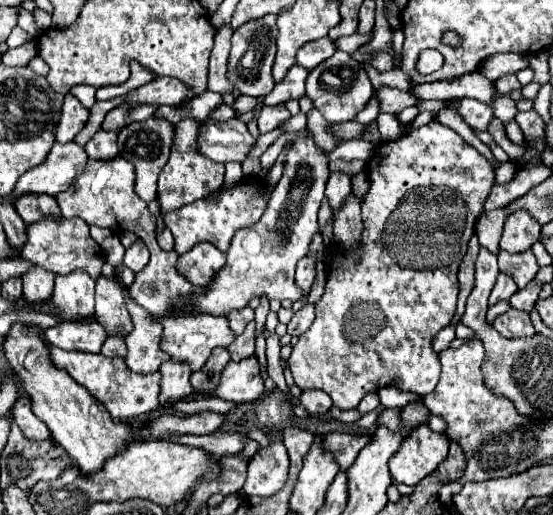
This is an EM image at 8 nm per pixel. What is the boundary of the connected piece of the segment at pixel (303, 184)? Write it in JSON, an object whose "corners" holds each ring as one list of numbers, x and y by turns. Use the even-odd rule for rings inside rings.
{"corners":[[298,137,284,165,284,175,272,191,268,207,262,219,248,229,240,229,226,255,226,267,218,273,214,283,206,287,204,293,192,297,192,307,198,313,228,315,232,309,242,309,252,297,266,295,268,299,304,299,302,289,295,283,295,268,298,260,308,253,312,235,318,231,318,209,324,199,324,187,330,177,328,159,322,149,314,145,312,139],[302,189,302,197,292,199,292,191]]}

